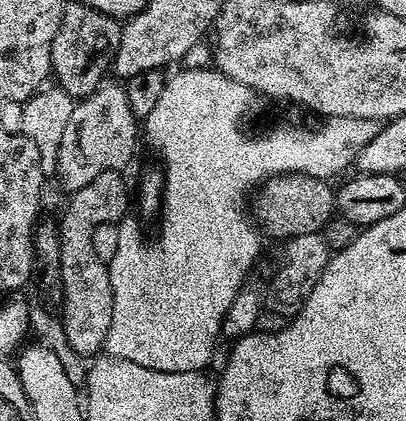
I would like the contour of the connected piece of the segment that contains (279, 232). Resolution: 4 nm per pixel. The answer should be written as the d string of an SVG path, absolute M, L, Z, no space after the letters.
M304 173L277 176L261 184L254 196L255 223L262 229L265 237L273 236L274 239L280 240L279 242L287 242L293 236L302 234L323 233L324 227L331 222L332 216L336 215L336 194L333 185L327 179L310 177Z

